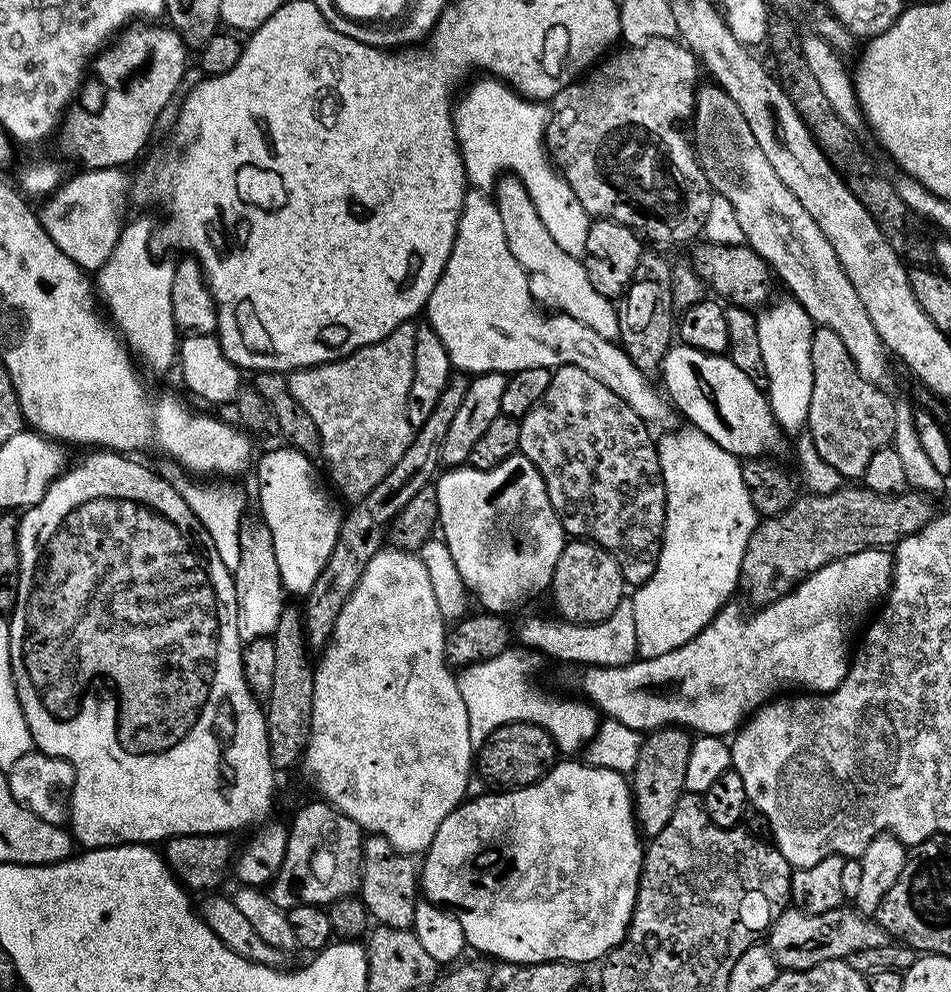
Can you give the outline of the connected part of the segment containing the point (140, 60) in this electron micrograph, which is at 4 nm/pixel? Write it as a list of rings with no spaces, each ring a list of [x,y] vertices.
[[[140,22],[119,33],[114,43],[95,57],[94,69],[104,91],[104,104],[97,108],[69,107],[58,129],[58,136],[64,139],[64,152],[72,160],[81,160],[85,169],[124,168],[131,160],[139,161],[145,155],[144,147],[160,120],[160,115],[168,108],[168,103],[176,96],[184,71],[188,68],[190,50],[176,29],[160,22]]]

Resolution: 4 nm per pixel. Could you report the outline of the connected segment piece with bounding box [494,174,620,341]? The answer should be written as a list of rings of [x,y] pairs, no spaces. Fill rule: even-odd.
[[[501,175],[494,185],[494,199],[498,206],[498,214],[502,217],[502,230],[506,233],[506,246],[510,246],[510,254],[518,258],[525,272],[544,279],[549,294],[556,299],[556,304],[560,307],[557,309],[563,315],[582,322],[582,326],[590,326],[590,330],[602,334],[602,338],[619,341],[620,313],[617,305],[609,297],[594,290],[590,276],[584,269],[583,259],[566,254],[566,250],[562,250],[562,246],[558,246],[554,238],[550,238],[550,230],[546,230],[546,222],[538,218],[538,210],[534,202],[530,202],[530,194],[524,183],[514,175]]]

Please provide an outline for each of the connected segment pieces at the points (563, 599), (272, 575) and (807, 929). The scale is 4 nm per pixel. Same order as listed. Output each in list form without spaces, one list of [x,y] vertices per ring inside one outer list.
[[[569,539],[562,554],[558,554],[558,566],[554,566],[554,578],[550,597],[556,603],[559,619],[570,624],[597,624],[602,618],[610,618],[618,610],[618,602],[626,598],[626,585],[620,563],[602,546],[591,540]]]
[[[262,518],[256,520],[241,519],[238,530],[238,554],[240,565],[234,570],[236,581],[236,605],[240,608],[238,614],[238,634],[241,641],[257,640],[263,636],[271,637],[278,626],[278,618],[286,606],[284,583],[278,574],[278,558],[274,555],[274,537],[270,534],[270,526]]]
[[[795,906],[777,911],[771,928],[766,933],[768,949],[781,969],[797,972],[822,962],[842,960],[854,950],[870,950],[873,946],[886,946],[890,942],[888,931],[876,923],[871,915],[856,911],[852,906],[841,906],[825,913],[806,913]]]

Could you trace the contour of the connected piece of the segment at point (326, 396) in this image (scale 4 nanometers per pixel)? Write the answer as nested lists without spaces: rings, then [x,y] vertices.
[[[407,320],[378,343],[362,346],[346,358],[287,373],[294,402],[318,426],[319,455],[324,456],[328,467],[327,479],[348,502],[366,498],[412,444],[414,429],[406,414],[406,402],[414,378],[416,329],[417,325]]]

